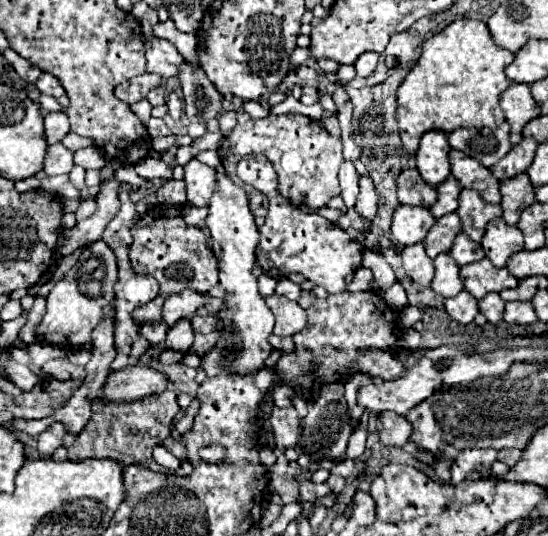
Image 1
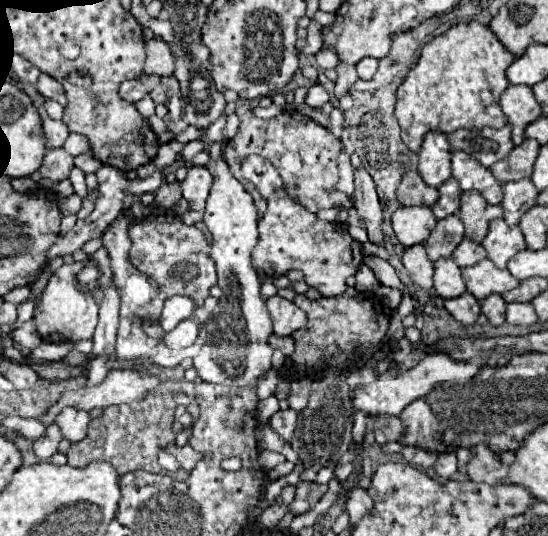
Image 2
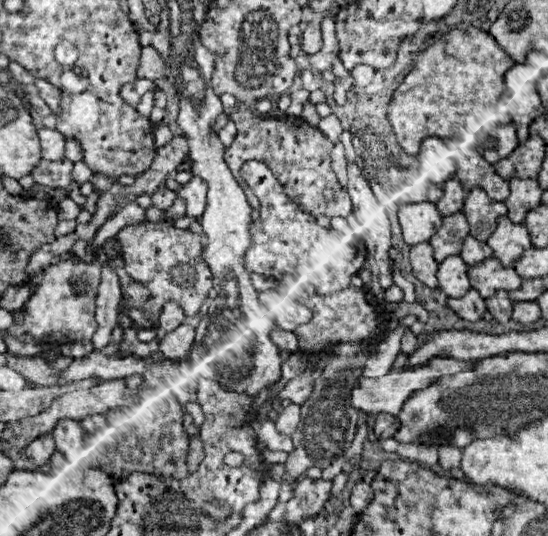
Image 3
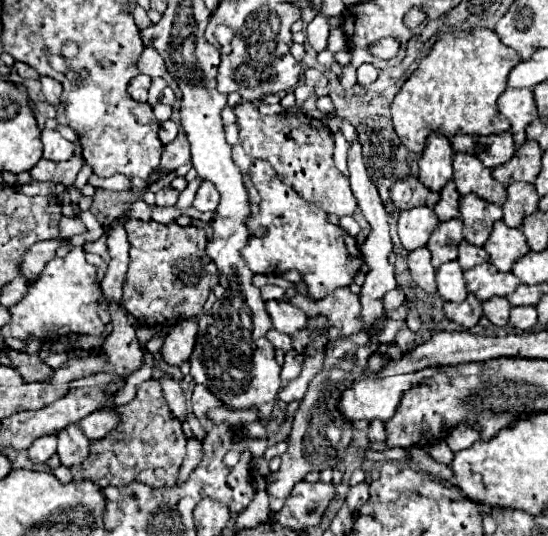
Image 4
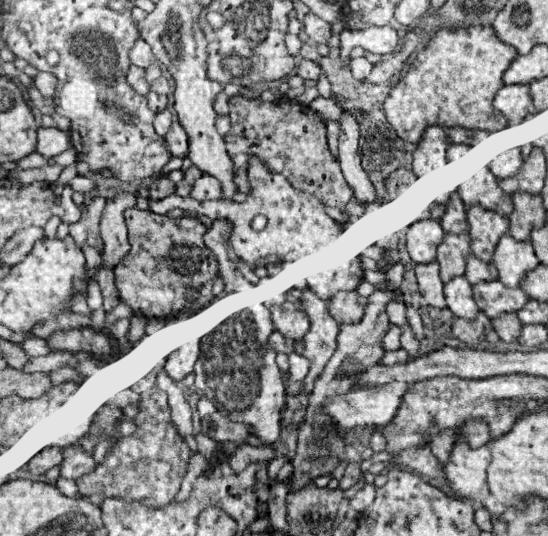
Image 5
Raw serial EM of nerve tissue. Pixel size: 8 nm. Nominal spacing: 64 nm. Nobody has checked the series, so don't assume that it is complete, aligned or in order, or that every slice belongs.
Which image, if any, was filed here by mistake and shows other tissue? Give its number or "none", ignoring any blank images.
none

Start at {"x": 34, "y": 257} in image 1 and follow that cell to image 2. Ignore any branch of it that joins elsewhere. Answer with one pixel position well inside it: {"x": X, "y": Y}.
{"x": 10, "y": 233}

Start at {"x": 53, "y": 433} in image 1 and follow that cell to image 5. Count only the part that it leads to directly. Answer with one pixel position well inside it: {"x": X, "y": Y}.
{"x": 47, "y": 459}

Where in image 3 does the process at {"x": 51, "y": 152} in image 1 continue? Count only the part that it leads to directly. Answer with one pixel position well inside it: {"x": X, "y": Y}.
{"x": 54, "y": 173}

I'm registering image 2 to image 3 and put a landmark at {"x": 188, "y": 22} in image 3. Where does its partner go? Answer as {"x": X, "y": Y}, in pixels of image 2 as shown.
{"x": 192, "y": 19}

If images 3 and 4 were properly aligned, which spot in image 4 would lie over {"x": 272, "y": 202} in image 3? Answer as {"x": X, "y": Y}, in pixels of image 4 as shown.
{"x": 276, "y": 199}

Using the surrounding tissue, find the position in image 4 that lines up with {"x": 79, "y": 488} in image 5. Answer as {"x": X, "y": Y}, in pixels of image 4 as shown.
{"x": 75, "y": 481}

